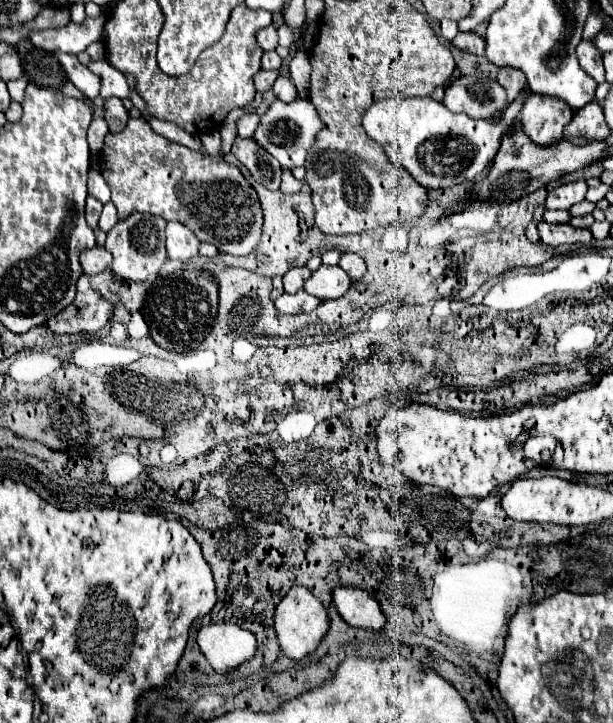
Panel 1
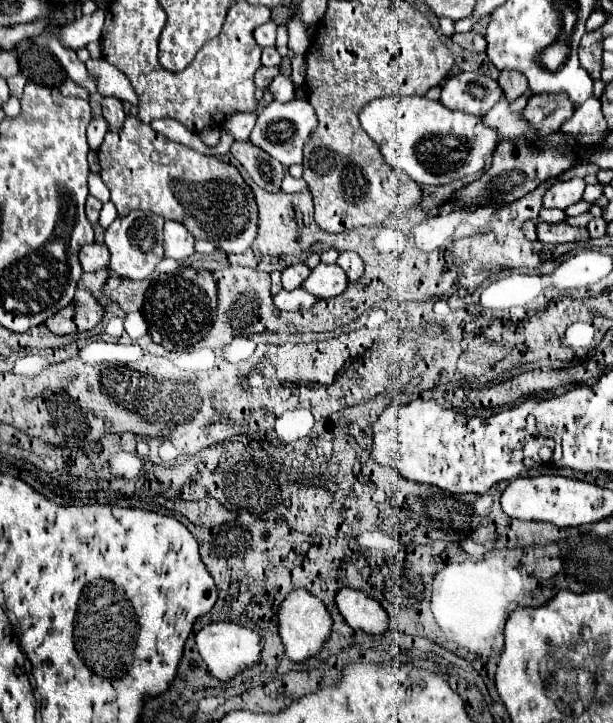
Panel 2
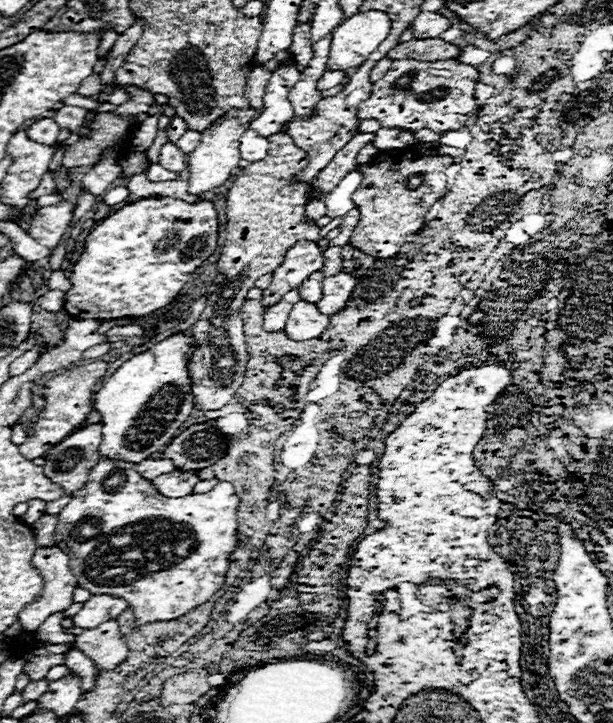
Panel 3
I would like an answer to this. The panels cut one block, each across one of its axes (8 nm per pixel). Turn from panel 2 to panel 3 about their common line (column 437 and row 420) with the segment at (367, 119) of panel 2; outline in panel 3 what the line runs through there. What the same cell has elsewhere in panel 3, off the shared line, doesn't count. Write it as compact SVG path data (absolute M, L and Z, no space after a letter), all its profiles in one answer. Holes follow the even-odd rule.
M174 334L152 346L148 352L124 362L104 382L94 402L94 408L102 416L100 456L138 464L172 442L194 408L192 384L186 372L186 358L192 352L190 342L192 338Z

